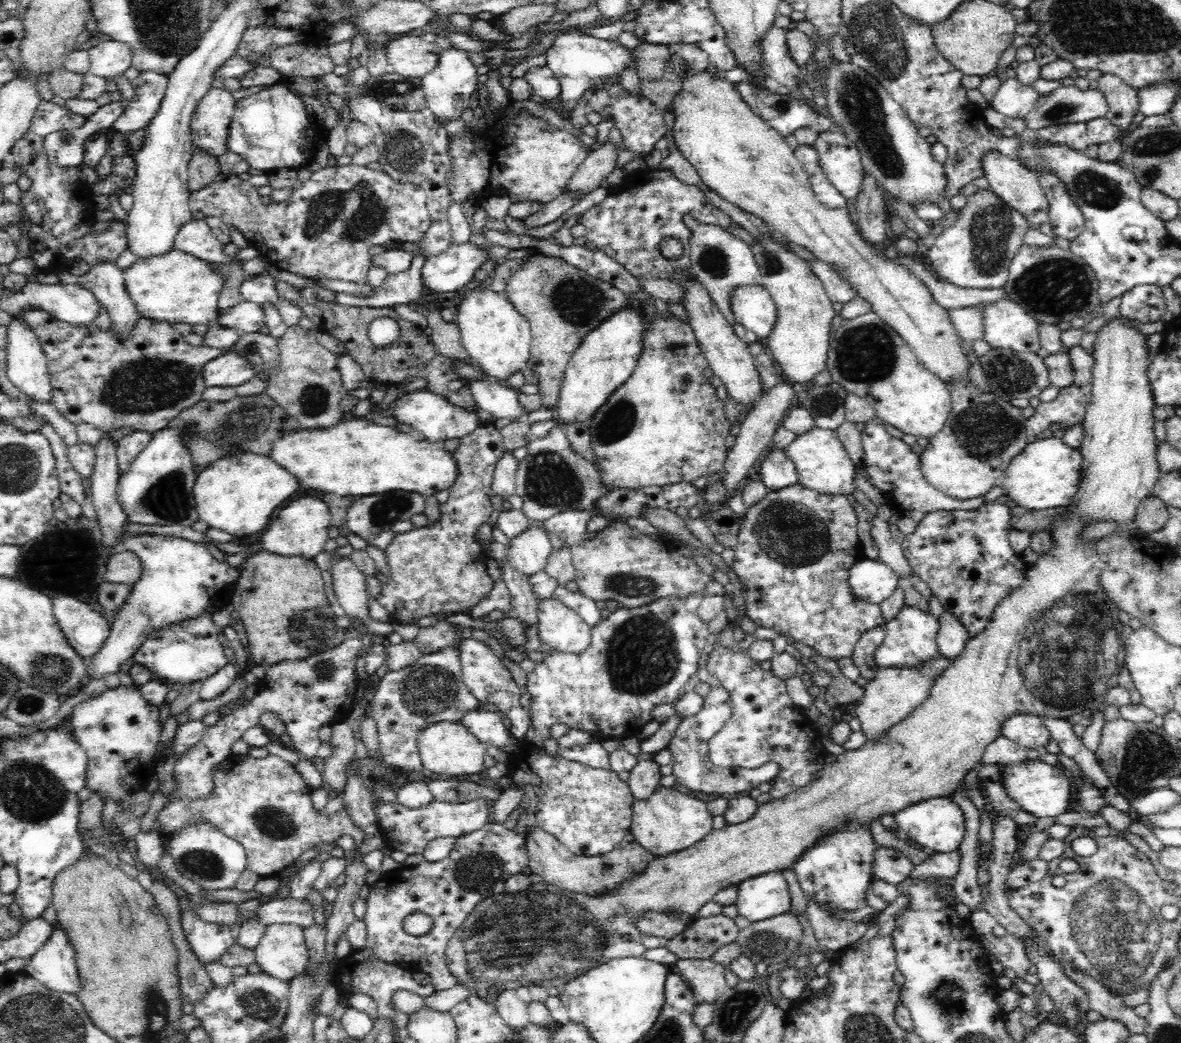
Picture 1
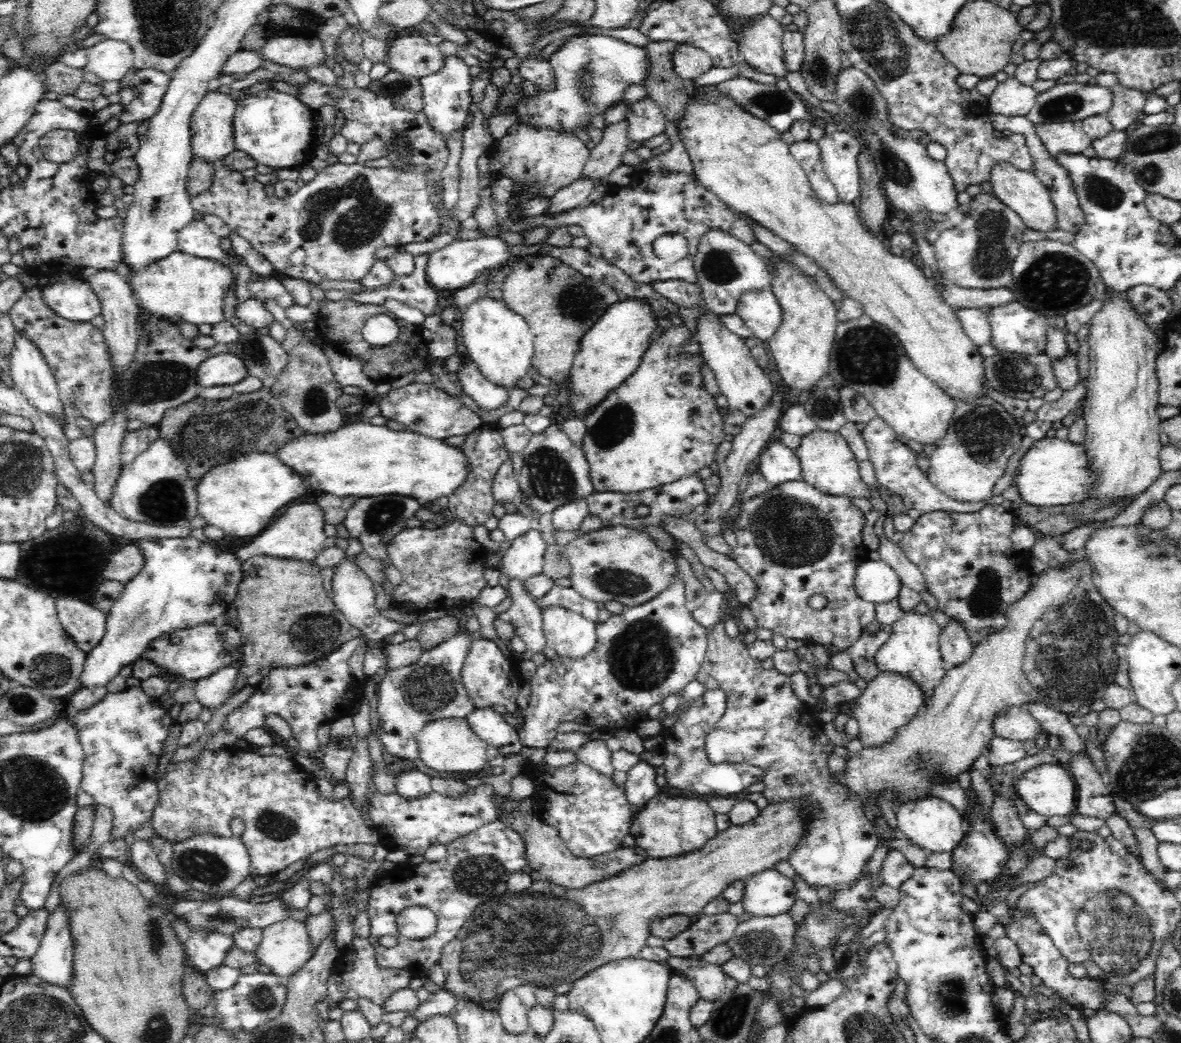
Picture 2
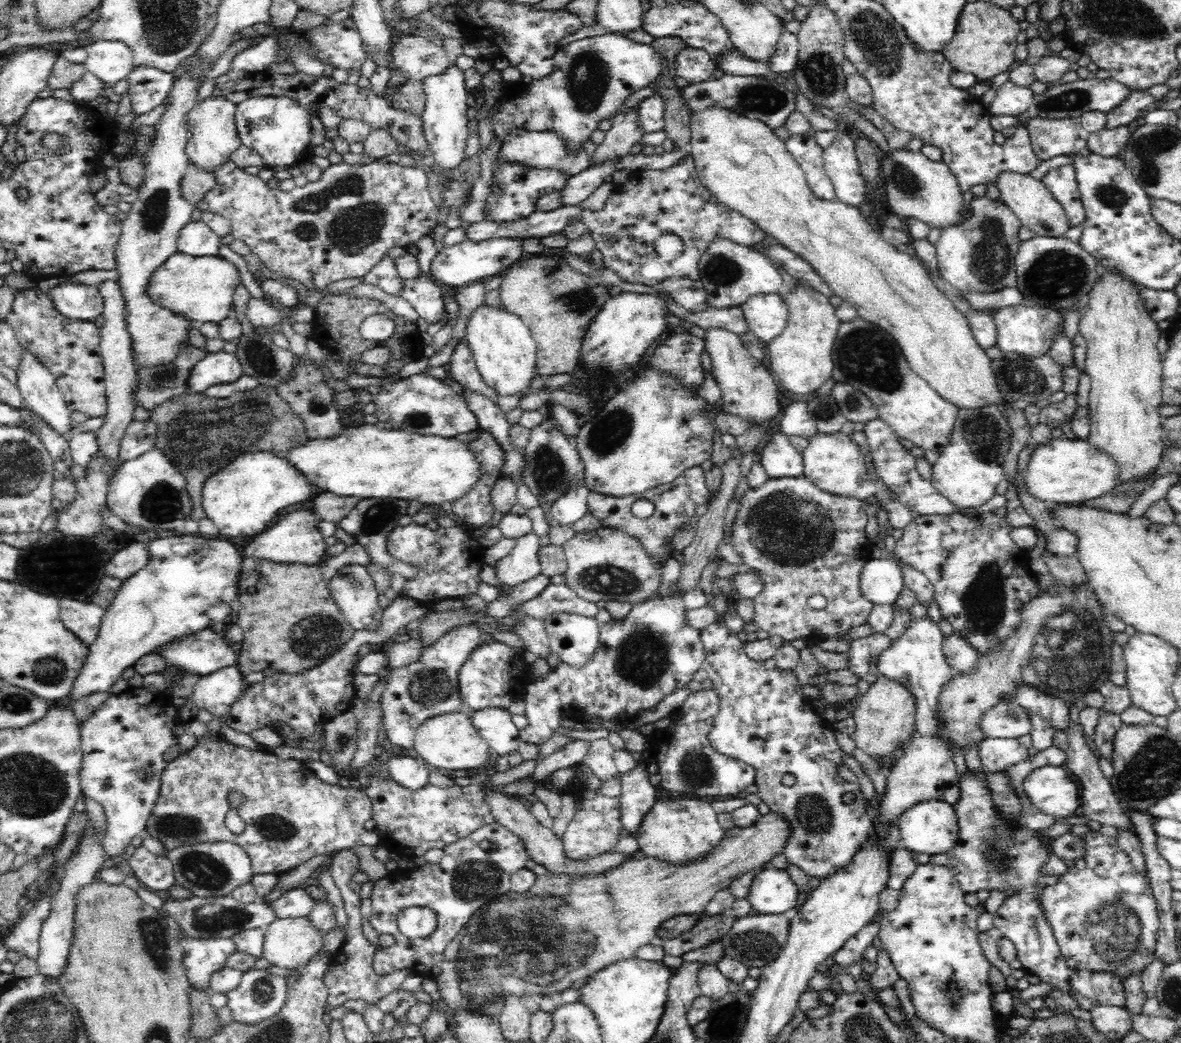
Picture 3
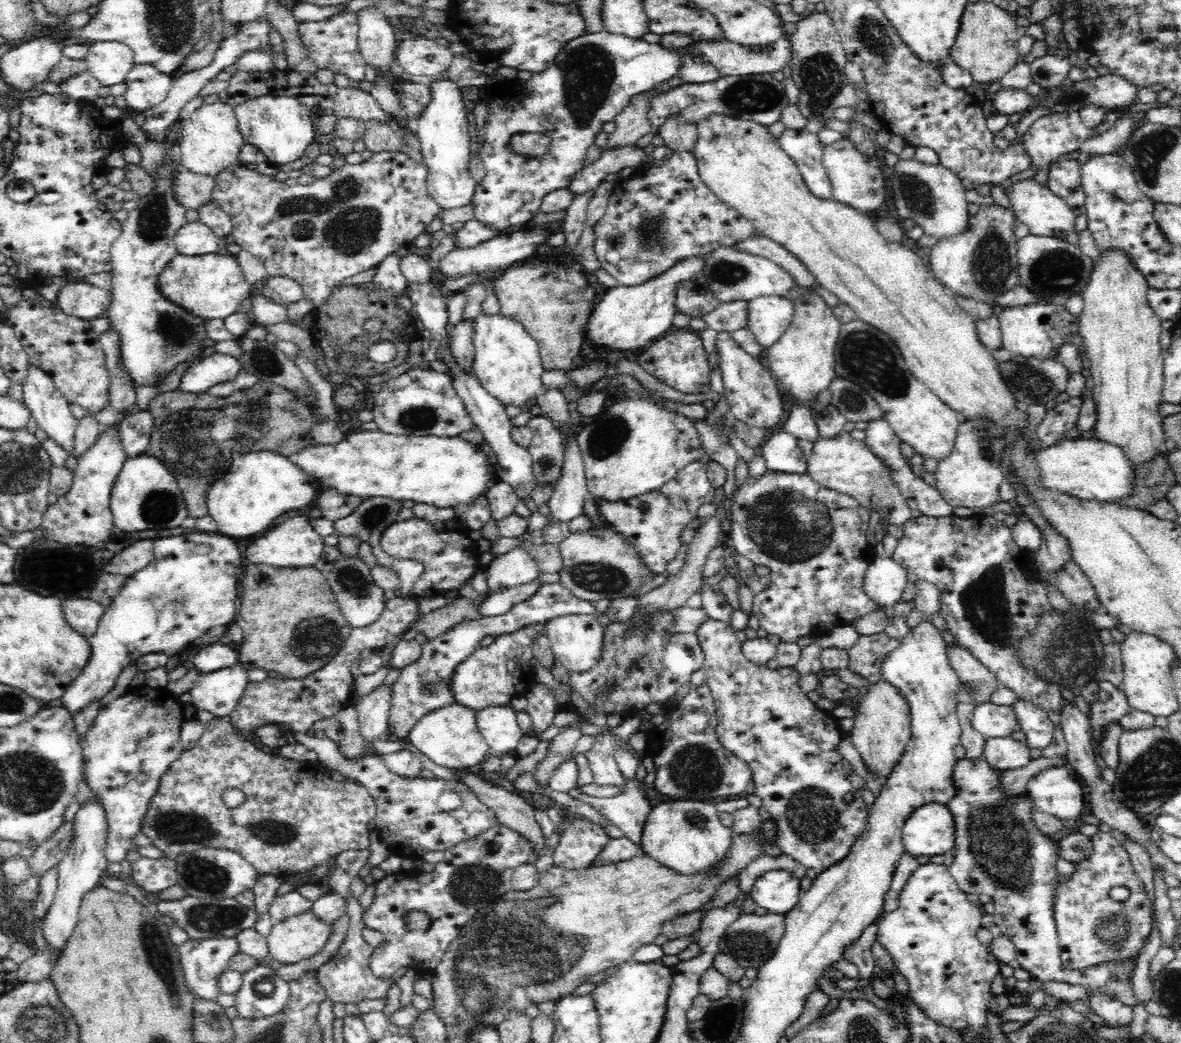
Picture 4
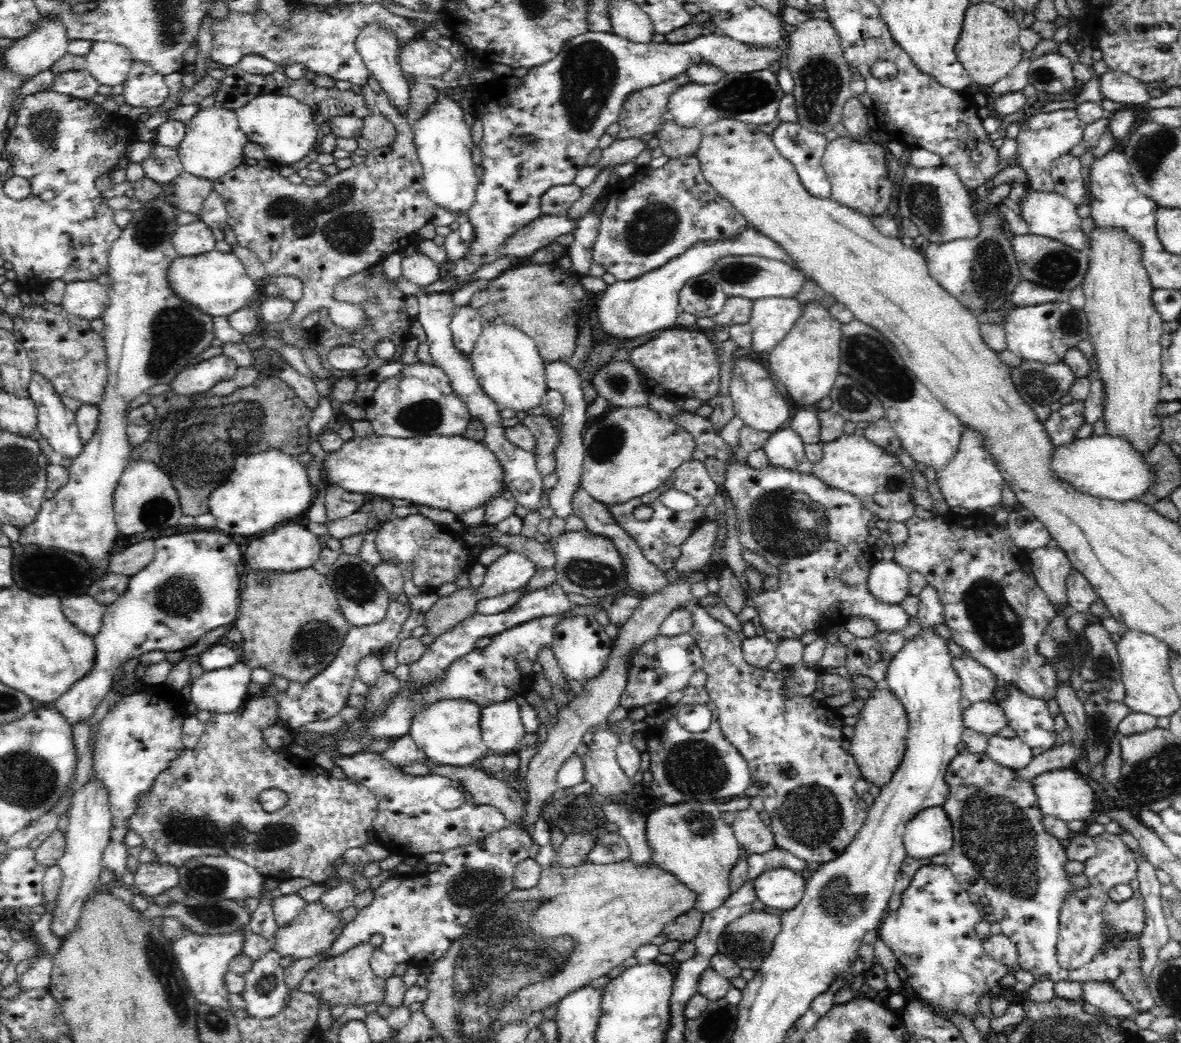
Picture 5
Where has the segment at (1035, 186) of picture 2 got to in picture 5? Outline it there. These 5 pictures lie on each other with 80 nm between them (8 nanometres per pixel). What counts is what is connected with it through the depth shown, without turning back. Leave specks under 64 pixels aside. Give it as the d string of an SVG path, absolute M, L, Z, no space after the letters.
M1025 185L1025 197L1018 204L1021 206L1021 216L1030 227L1030 233L1037 236L1052 238L1058 242L1062 242L1068 247L1078 251L1087 251L1087 237L1084 229L1087 228L1086 223L1077 213L1076 205L1070 202L1070 199L1054 192L1036 192L1030 186Z

